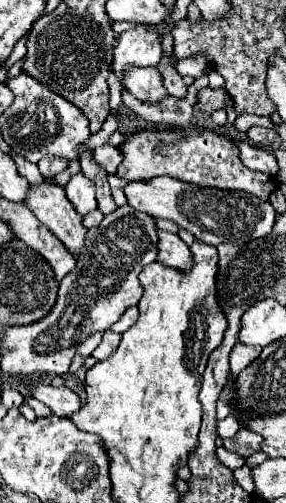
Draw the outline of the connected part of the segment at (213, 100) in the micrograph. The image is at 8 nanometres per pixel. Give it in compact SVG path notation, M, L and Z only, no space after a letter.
M203 87L199 91L199 107L205 113L213 113L215 109L223 109L225 101L229 101L229 95L225 89L211 89L211 87Z

